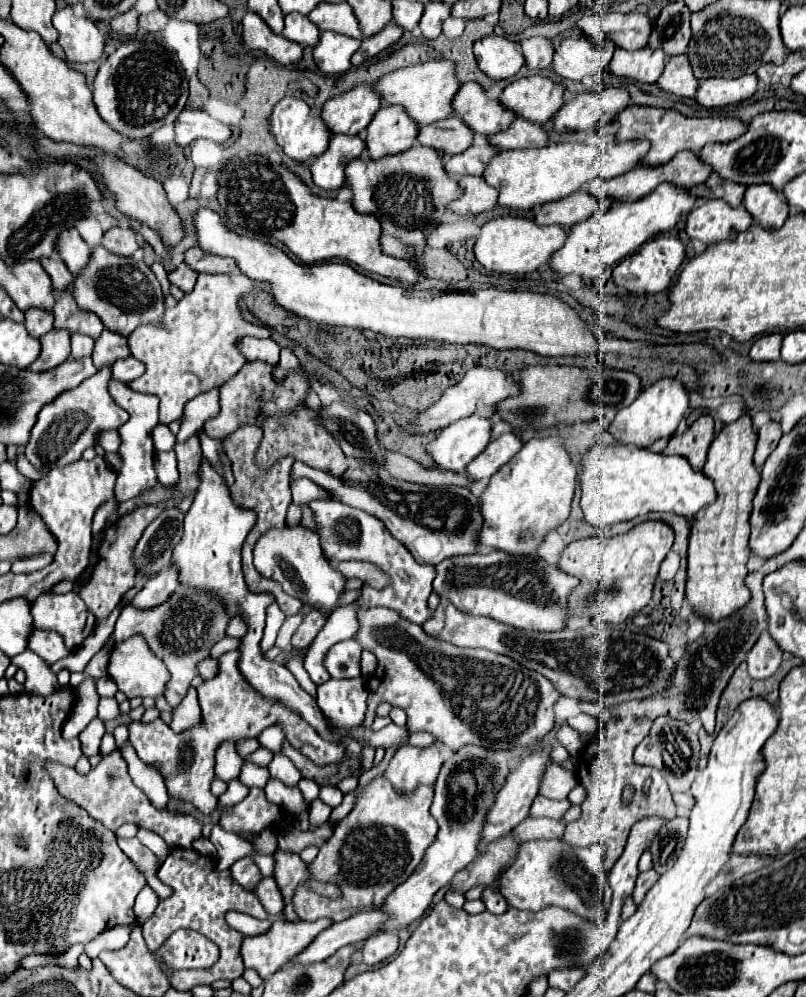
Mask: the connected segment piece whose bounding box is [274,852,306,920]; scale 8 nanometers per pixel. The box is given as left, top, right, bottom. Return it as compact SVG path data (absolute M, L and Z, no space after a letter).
M274 852L274 858L276 858L274 878L286 900L284 916L286 916L286 920L298 920L298 916L292 910L292 896L294 896L294 890L306 880L306 864L302 862L302 858L298 854Z

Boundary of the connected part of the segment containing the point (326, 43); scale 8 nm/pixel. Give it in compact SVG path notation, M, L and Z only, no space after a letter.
M322 32L320 42L314 48L314 62L324 74L342 74L346 72L352 62L352 54L358 50L360 40L334 34L334 32Z

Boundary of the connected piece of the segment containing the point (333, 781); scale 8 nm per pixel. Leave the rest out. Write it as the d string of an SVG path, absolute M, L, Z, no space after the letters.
M284 744L280 752L286 754L294 762L294 766L302 772L304 778L314 780L318 786L336 786L342 778L362 774L362 758L360 758L358 768L350 768L350 754L344 754L344 758L336 764L314 766L314 762L310 762L310 758L302 758L302 754L298 754L298 750L294 750L290 744Z

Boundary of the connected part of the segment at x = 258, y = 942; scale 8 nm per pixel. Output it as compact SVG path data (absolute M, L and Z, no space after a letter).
M318 918L316 922L276 920L276 922L272 922L272 926L270 926L270 930L266 934L244 938L244 942L242 942L244 966L254 968L260 974L262 980L268 980L274 972L278 972L284 964L288 964L290 958L294 958L294 954L300 954L302 950L306 950L310 940L314 940L322 930L326 930L326 926L332 926L330 918Z

